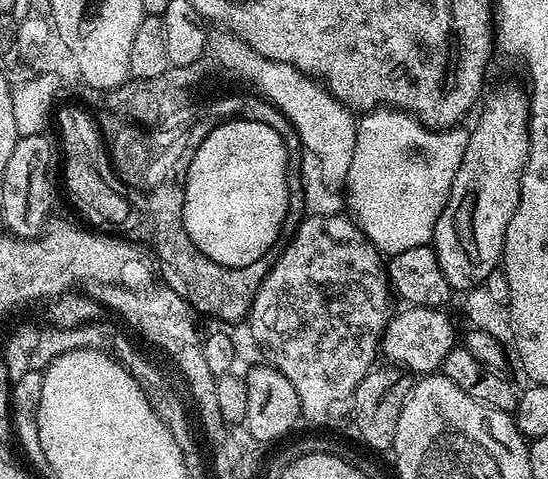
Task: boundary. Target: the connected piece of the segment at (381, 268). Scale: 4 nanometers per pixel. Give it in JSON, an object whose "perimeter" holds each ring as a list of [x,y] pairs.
{"perimeter":[[[307,216],[303,220],[302,226],[299,229],[295,229],[293,237],[290,238],[290,246],[278,256],[278,260],[270,268],[269,275],[264,279],[260,291],[256,291],[256,299],[252,303],[248,318],[250,333],[254,336],[255,343],[262,348],[263,355],[266,356],[263,358],[274,368],[279,369],[284,375],[284,379],[288,379],[288,383],[292,383],[292,387],[296,387],[296,395],[300,399],[300,407],[302,408],[302,417],[305,420],[310,420],[315,427],[321,427],[325,421],[334,421],[334,417],[342,414],[342,409],[346,409],[348,403],[354,403],[354,392],[360,383],[360,379],[364,379],[369,375],[370,370],[375,368],[376,365],[377,361],[374,360],[379,360],[382,334],[396,309],[395,302],[392,300],[388,265],[384,260],[383,254],[379,253],[376,246],[366,238],[357,220],[353,216],[346,216]]]}

